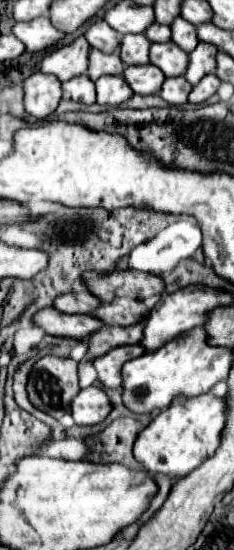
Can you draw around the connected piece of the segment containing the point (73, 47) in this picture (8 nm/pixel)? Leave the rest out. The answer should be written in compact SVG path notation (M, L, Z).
M81 35L73 43L63 45L57 51L49 53L41 63L41 71L51 73L51 75L59 77L61 81L69 81L77 75L85 75L89 49L91 47L89 47L87 39Z

